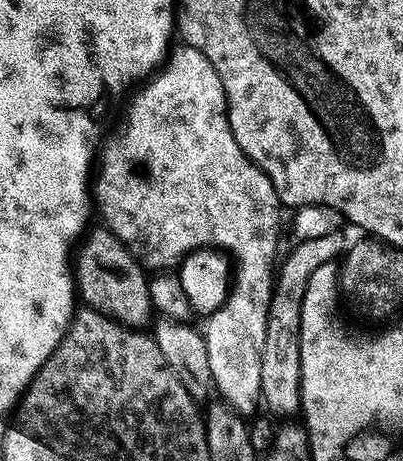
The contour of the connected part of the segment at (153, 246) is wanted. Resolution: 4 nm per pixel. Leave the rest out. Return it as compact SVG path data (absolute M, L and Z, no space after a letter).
M184 44L174 45L160 69L148 80L142 81L128 95L128 98L129 103L125 106L125 115L122 116L121 123L117 126L117 131L109 139L106 137L99 146L99 157L95 162L95 177L91 182L91 198L95 203L96 213L97 210L101 213L102 220L100 221L103 223L103 226L111 231L124 246L128 247L131 256L138 265L149 272L168 271L170 269L168 266L176 267L186 254L192 254L194 250L202 248L216 248L221 252L229 250L230 255L228 254L228 257L231 259L231 262L231 257L233 257L233 262L237 265L235 268L232 267L231 270L229 294L225 298L224 304L212 316L204 319L205 328L203 327L203 335L207 350L207 362L210 365L212 389L215 391L215 394L217 392L218 396L221 397L218 399L228 406L229 409L233 410L234 413L240 416L247 416L253 410L253 401L256 403L261 396L259 364L261 363L263 340L267 332L269 296L273 293L273 283L275 281L273 252L277 248L277 229L281 226L281 213L283 213L281 201L277 198L277 193L269 177L245 155L243 150L239 148L239 144L235 144L235 136L231 136L231 128L229 127L229 116L225 113L223 84L215 72L215 68L211 68L211 60L207 60L207 56L203 56L203 52L199 52L195 48Z

